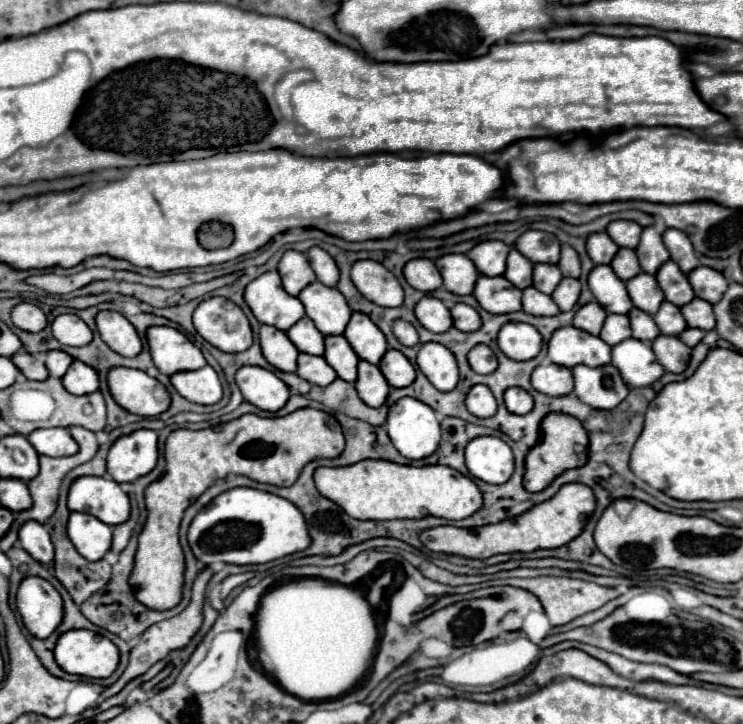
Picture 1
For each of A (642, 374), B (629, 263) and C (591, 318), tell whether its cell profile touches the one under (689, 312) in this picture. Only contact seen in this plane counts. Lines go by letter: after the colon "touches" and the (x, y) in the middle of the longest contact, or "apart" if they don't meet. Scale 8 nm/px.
A: apart
B: apart
C: apart

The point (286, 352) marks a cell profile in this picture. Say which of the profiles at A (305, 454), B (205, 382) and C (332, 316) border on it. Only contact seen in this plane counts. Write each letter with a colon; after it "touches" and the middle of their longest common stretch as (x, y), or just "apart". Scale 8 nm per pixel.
A: apart
B: apart
C: apart

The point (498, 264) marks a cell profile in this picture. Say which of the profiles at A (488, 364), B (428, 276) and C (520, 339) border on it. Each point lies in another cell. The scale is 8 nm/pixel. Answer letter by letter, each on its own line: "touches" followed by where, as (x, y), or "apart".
A: apart
B: apart
C: apart

